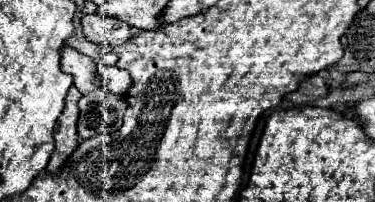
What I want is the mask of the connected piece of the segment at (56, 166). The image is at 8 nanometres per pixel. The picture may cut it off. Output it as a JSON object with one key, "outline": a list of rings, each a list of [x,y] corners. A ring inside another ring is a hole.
{"outline":[[[77,87],[69,89],[65,109],[61,113],[61,119],[57,121],[55,129],[55,151],[47,163],[47,173],[59,173],[61,165],[67,161],[67,157],[77,149],[79,145],[79,133],[77,133],[77,101],[81,99],[81,91]]]}

